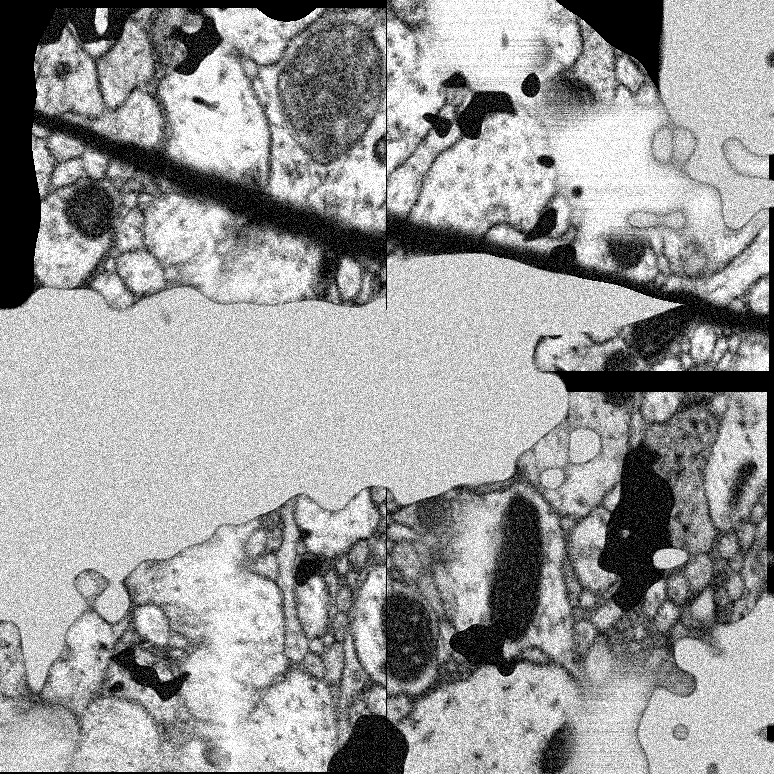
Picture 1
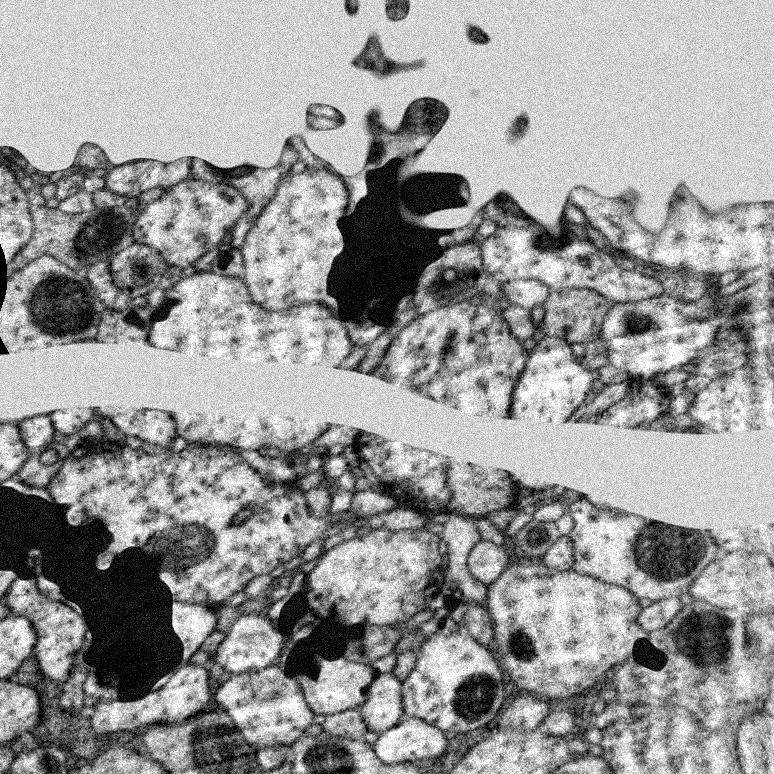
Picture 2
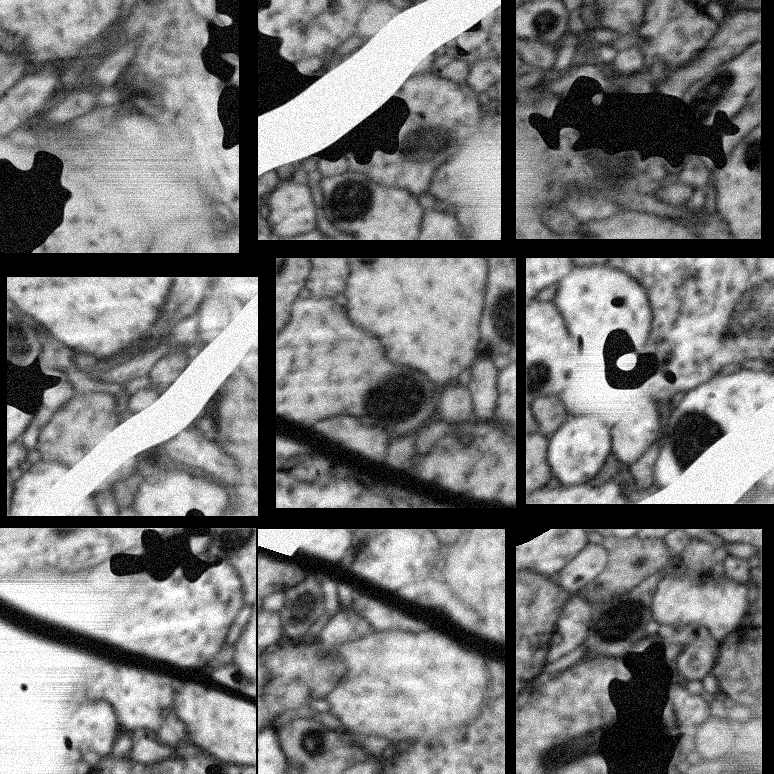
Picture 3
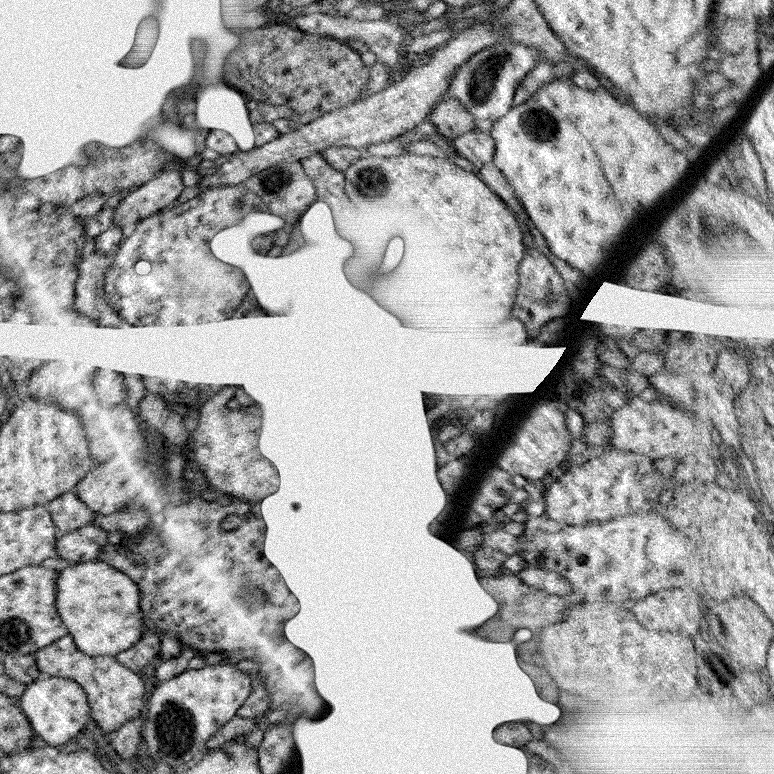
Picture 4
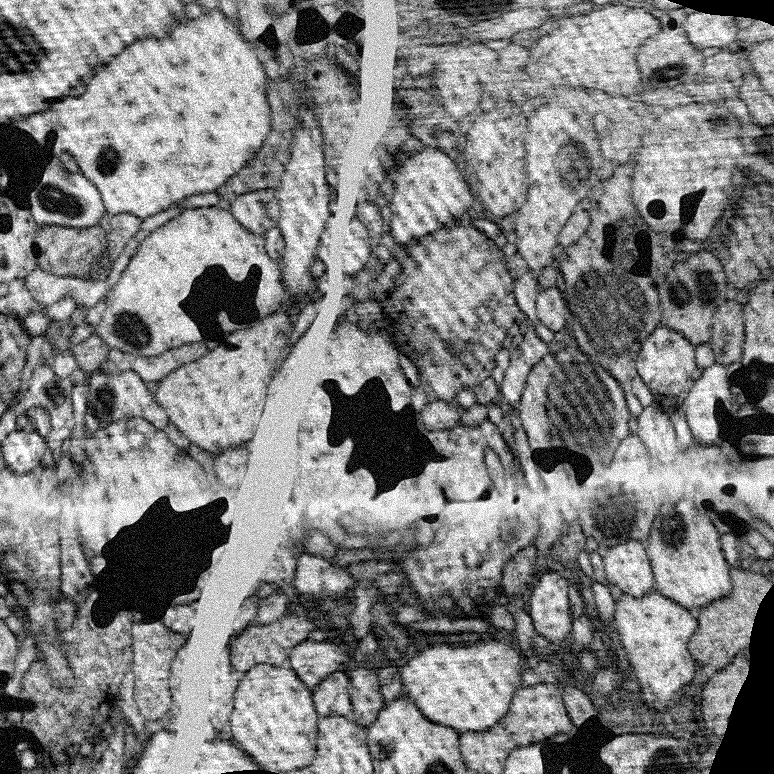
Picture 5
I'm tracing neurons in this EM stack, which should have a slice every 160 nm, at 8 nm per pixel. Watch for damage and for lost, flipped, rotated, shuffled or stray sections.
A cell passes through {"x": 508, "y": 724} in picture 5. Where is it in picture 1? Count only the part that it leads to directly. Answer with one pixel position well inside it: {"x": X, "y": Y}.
{"x": 260, "y": 26}

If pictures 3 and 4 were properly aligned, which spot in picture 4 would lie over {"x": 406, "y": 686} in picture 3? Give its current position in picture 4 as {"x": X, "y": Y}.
{"x": 573, "y": 638}

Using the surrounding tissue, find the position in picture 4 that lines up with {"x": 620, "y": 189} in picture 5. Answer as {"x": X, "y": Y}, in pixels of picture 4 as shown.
{"x": 613, "y": 615}

